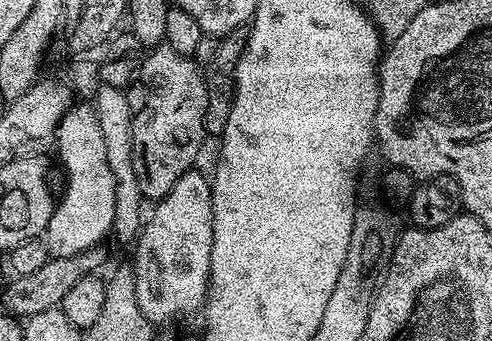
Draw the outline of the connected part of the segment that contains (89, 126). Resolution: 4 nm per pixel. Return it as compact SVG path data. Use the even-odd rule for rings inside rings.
M72 106L59 123L57 144L63 171L67 174L67 192L58 196L55 212L49 217L45 232L47 247L55 247L56 259L93 251L106 235L112 234L117 209L117 189L109 157L105 155L105 136L95 116L94 106Z

